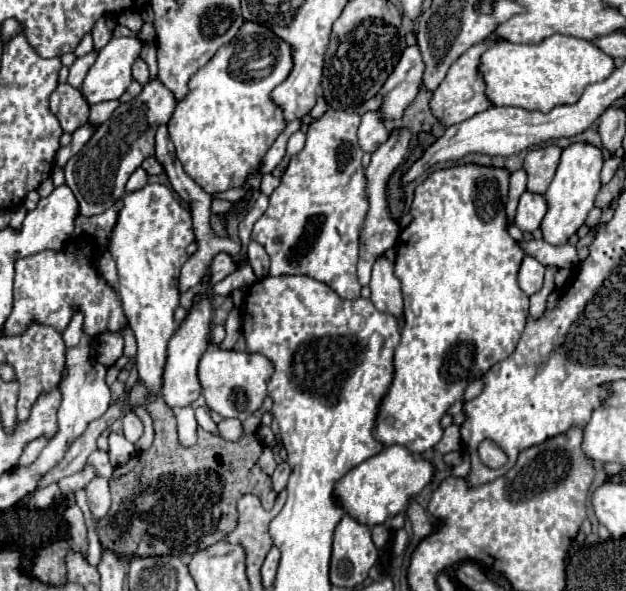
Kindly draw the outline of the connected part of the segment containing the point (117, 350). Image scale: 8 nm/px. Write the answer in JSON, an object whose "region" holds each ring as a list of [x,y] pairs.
{"region":[[[106,332],[98,336],[98,362],[106,368],[114,366],[116,360],[124,354],[124,340],[118,334]]]}

